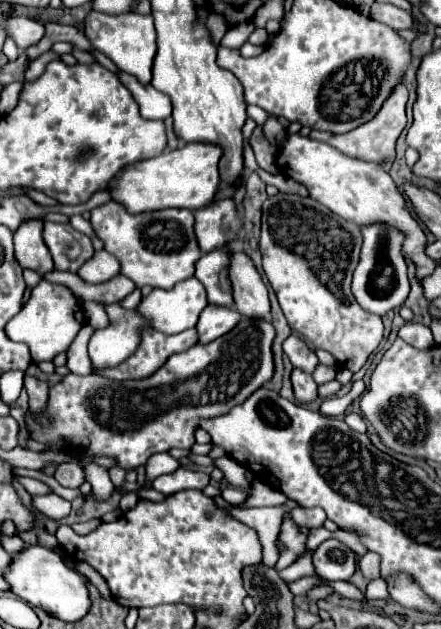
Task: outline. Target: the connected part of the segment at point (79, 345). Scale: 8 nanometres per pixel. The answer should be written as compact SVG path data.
M84 327L78 333L76 341L70 345L70 349L66 351L68 353L68 363L66 365L72 373L78 373L78 375L92 373L92 361L88 357L88 339L90 339L92 331L94 331L92 327Z

